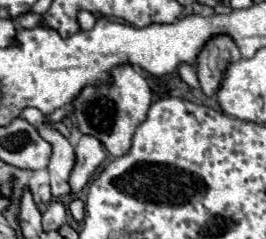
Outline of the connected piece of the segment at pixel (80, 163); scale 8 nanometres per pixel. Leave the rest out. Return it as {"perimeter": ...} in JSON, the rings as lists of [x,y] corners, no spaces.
{"perimeter":[[[81,136],[77,148],[75,148],[75,166],[71,170],[69,176],[69,186],[71,186],[71,194],[79,192],[91,178],[91,174],[95,172],[95,168],[105,160],[107,150],[103,148],[103,144],[93,138],[93,136]]]}

